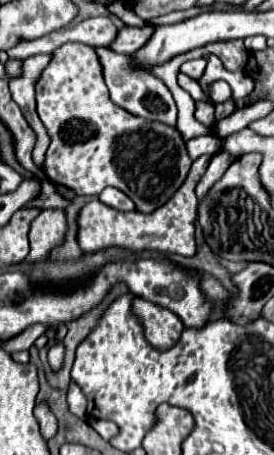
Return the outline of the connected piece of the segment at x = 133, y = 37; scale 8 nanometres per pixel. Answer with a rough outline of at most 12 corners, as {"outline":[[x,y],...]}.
{"outline":[[125,26],[109,48],[135,54],[149,42],[153,26]]}

